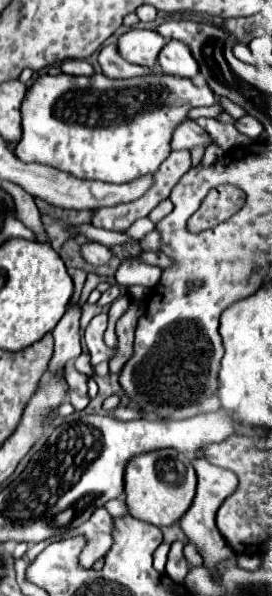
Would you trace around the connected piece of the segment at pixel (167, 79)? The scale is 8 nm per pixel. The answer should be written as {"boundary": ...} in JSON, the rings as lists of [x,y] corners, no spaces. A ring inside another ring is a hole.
{"boundary":[[[167,73],[119,81],[105,75],[39,75],[21,105],[23,139],[17,145],[17,157],[25,163],[55,167],[79,179],[129,183],[155,173],[169,157],[173,127],[189,119],[193,107],[213,103],[215,95],[207,85],[197,87],[191,79]]]}

